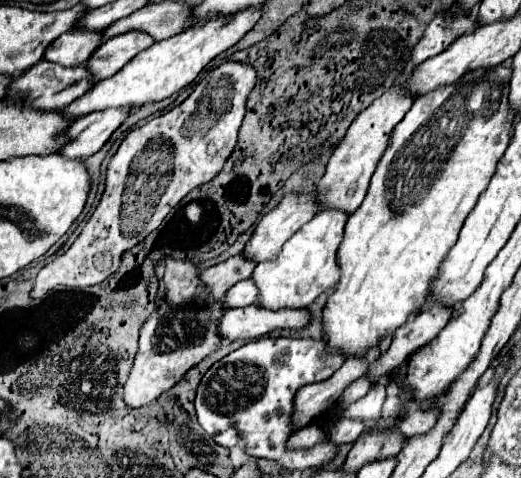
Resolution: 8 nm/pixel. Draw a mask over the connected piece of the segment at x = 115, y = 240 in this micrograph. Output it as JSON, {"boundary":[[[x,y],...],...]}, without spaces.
{"boundary":[[[224,62],[208,72],[180,106],[174,106],[170,112],[132,130],[110,160],[106,190],[98,208],[84,224],[70,250],[38,272],[30,298],[40,298],[60,284],[68,288],[96,286],[118,272],[124,252],[132,250],[154,232],[184,196],[222,172],[236,146],[238,130],[246,113],[246,100],[254,84],[256,72],[250,64]]]}

